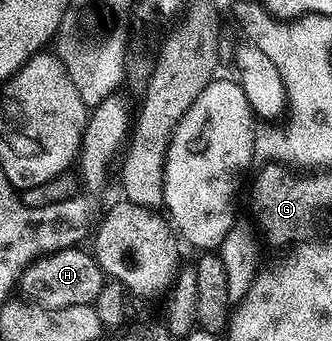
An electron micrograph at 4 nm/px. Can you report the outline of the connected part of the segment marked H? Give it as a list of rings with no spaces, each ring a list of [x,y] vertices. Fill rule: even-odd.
[[[70,246],[52,254],[42,254],[39,258],[32,258],[24,267],[17,281],[17,290],[26,301],[43,306],[47,310],[69,308],[73,304],[92,305],[99,295],[105,275],[95,262],[92,255],[79,246]]]

